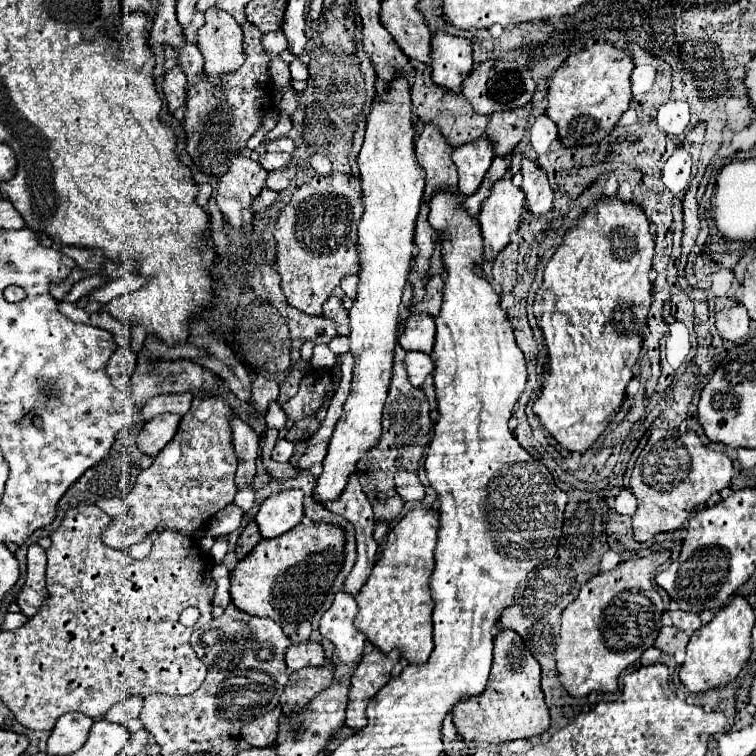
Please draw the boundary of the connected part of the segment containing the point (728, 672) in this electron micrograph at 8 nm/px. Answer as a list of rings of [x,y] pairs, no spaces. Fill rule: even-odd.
[[[735,596],[731,604],[721,608],[715,618],[701,626],[687,644],[687,658],[681,664],[679,678],[689,692],[705,692],[709,688],[727,686],[735,680],[751,656],[751,628],[755,624],[753,610],[745,596]]]

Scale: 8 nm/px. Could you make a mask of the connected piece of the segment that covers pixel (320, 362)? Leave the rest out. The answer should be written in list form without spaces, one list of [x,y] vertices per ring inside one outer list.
[[[325,344],[315,346],[313,358],[311,358],[311,366],[315,370],[331,370],[335,364],[337,364],[337,356]]]

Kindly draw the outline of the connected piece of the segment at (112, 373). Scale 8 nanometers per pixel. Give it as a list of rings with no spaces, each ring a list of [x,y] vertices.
[[[117,348],[113,352],[113,356],[109,358],[107,366],[105,366],[105,372],[111,380],[119,378],[119,376],[131,376],[133,370],[135,370],[135,364],[137,364],[137,356],[131,352],[131,348]]]

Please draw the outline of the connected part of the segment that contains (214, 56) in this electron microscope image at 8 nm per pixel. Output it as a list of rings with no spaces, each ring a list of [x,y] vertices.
[[[217,6],[205,12],[205,24],[197,30],[197,46],[205,58],[205,72],[221,84],[225,72],[243,64],[243,32],[237,20]]]

